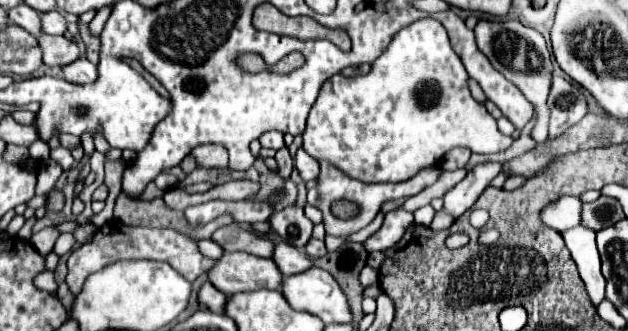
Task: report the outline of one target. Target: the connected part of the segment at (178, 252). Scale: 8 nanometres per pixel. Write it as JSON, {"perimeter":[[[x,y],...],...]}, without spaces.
{"perimeter":[[[109,221],[105,223],[93,237],[91,243],[85,243],[77,249],[73,249],[73,255],[69,257],[69,291],[77,297],[81,293],[81,287],[85,283],[85,279],[115,263],[115,261],[123,261],[123,259],[157,259],[157,261],[167,261],[169,265],[173,265],[183,277],[187,277],[189,281],[195,281],[199,275],[207,273],[215,261],[209,257],[199,255],[199,247],[197,247],[197,239],[179,233],[175,229],[155,229],[155,227],[143,227],[143,225],[121,225],[117,221]]]}

